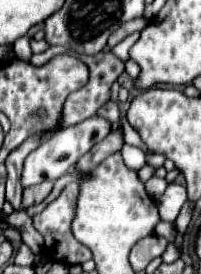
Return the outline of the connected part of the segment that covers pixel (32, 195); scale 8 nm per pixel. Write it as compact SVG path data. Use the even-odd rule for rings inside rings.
M43 182L43 184L39 184L39 186L29 186L29 188L25 188L25 190L23 190L23 202L21 202L21 206L23 206L23 208L29 208L29 206L33 206L33 204L41 204L41 202L49 196L51 190L53 190L53 182Z

